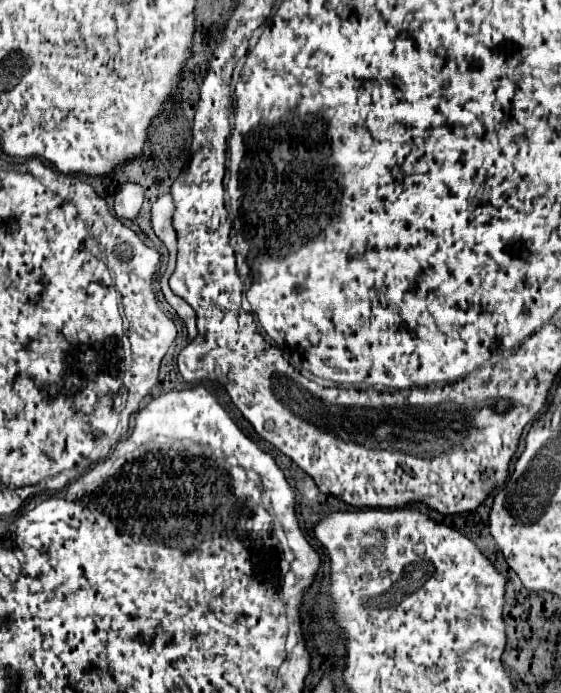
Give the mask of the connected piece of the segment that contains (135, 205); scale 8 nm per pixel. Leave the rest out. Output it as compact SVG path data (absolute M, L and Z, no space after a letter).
M138 184L120 186L120 190L116 192L116 198L114 198L116 216L122 218L122 220L136 222L140 208L142 208L142 200L144 200L142 186L138 186Z

